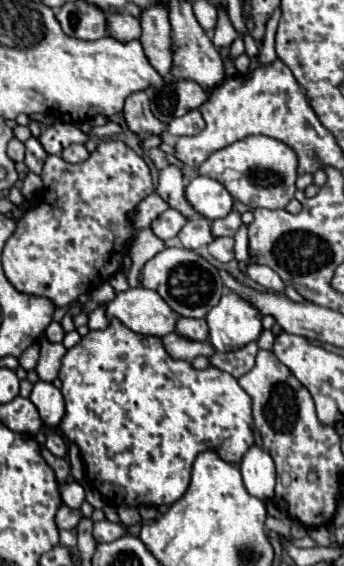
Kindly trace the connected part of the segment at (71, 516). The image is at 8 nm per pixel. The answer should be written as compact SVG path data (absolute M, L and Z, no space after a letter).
M60 503L58 513L56 513L56 527L58 529L74 529L76 523L80 521L80 511L78 509L70 509L66 503Z

